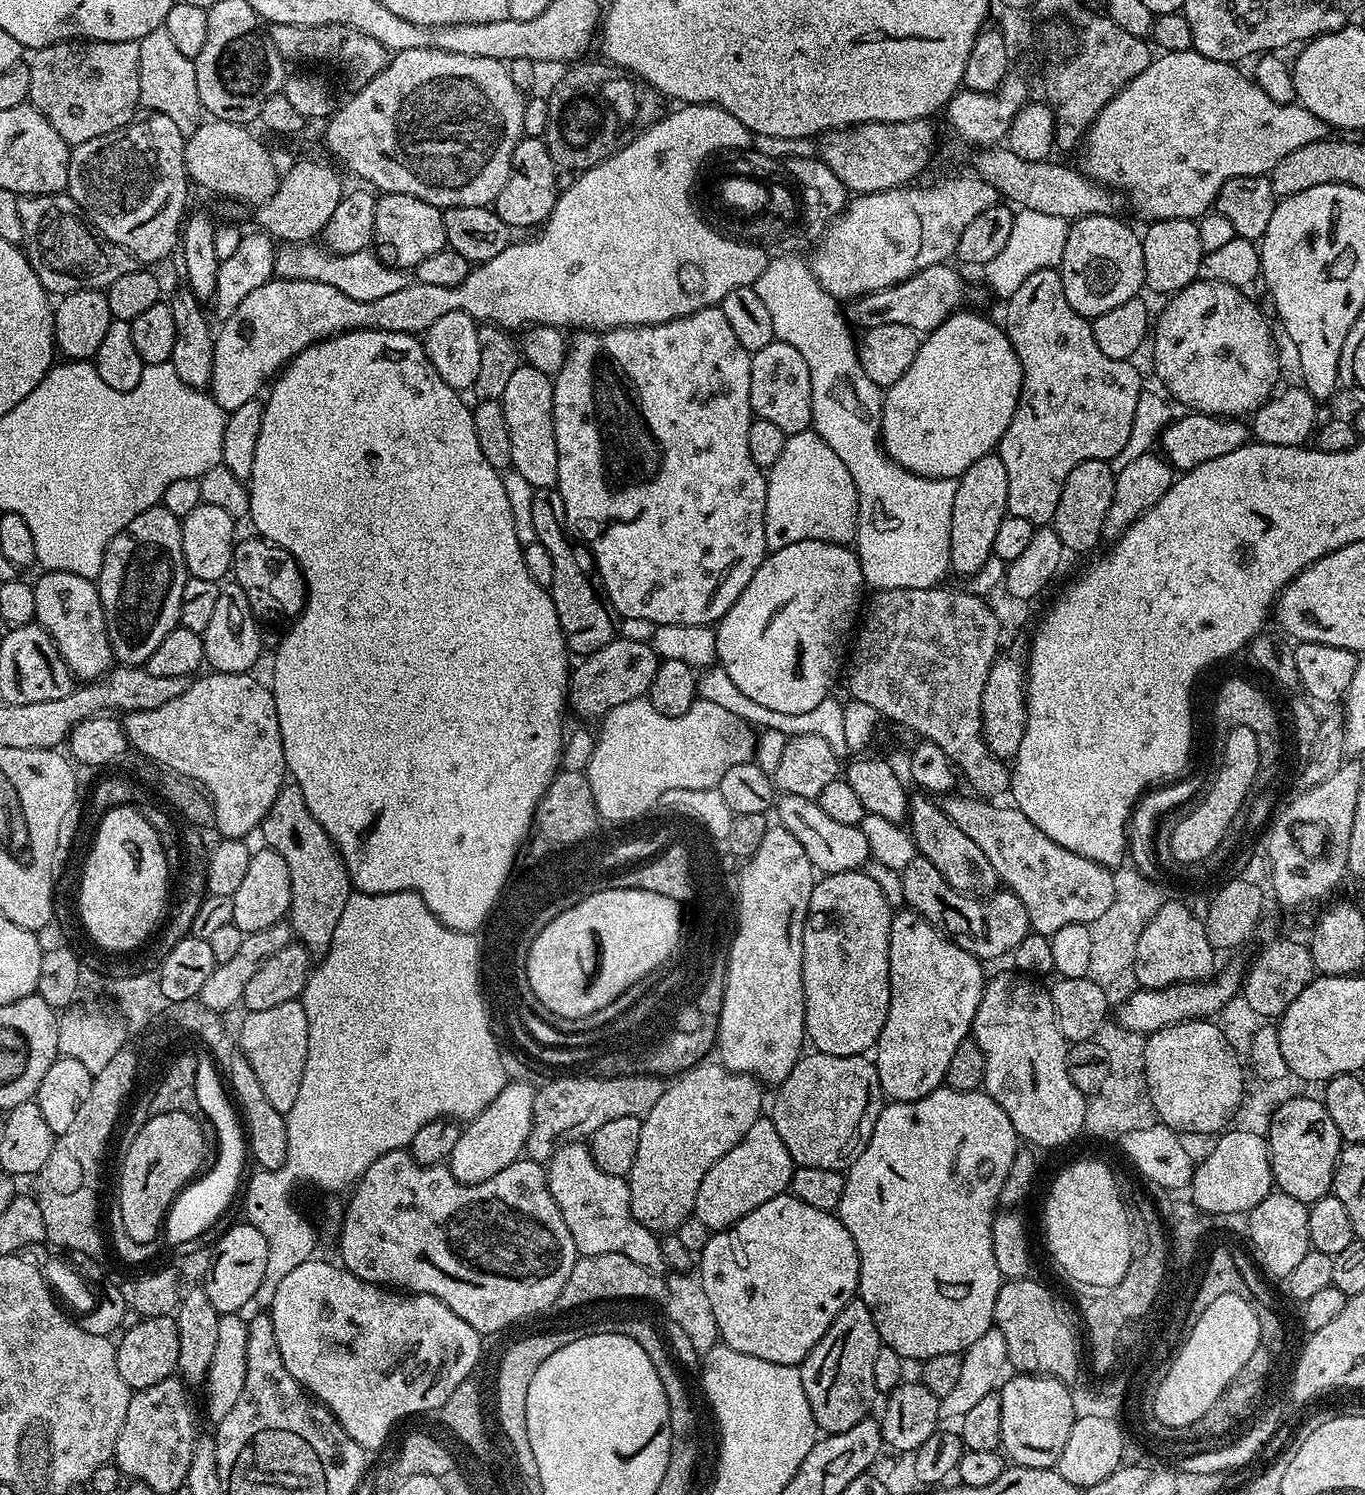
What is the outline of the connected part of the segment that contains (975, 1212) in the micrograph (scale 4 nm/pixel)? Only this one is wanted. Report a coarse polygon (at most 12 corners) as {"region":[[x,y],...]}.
{"region":[[983,1090],[885,1103],[846,1170],[859,1299],[905,1361],[994,1327],[1018,1137]]}

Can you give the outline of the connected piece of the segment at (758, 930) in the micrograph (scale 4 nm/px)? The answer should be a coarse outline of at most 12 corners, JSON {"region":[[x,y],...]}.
{"region":[[772,826],[743,861],[718,1060],[778,1086],[806,1048],[814,869]]}

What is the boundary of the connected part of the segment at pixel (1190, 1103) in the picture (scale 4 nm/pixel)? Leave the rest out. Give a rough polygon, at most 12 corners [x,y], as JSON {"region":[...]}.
{"region":[[1208,1018],[1146,1043],[1155,1119],[1223,1133],[1243,1098],[1241,1057]]}

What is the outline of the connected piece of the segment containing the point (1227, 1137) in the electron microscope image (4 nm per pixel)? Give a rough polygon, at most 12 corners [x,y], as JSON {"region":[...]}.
{"region":[[1225,1131],[1195,1165],[1191,1203],[1251,1212],[1274,1190],[1268,1141]]}

